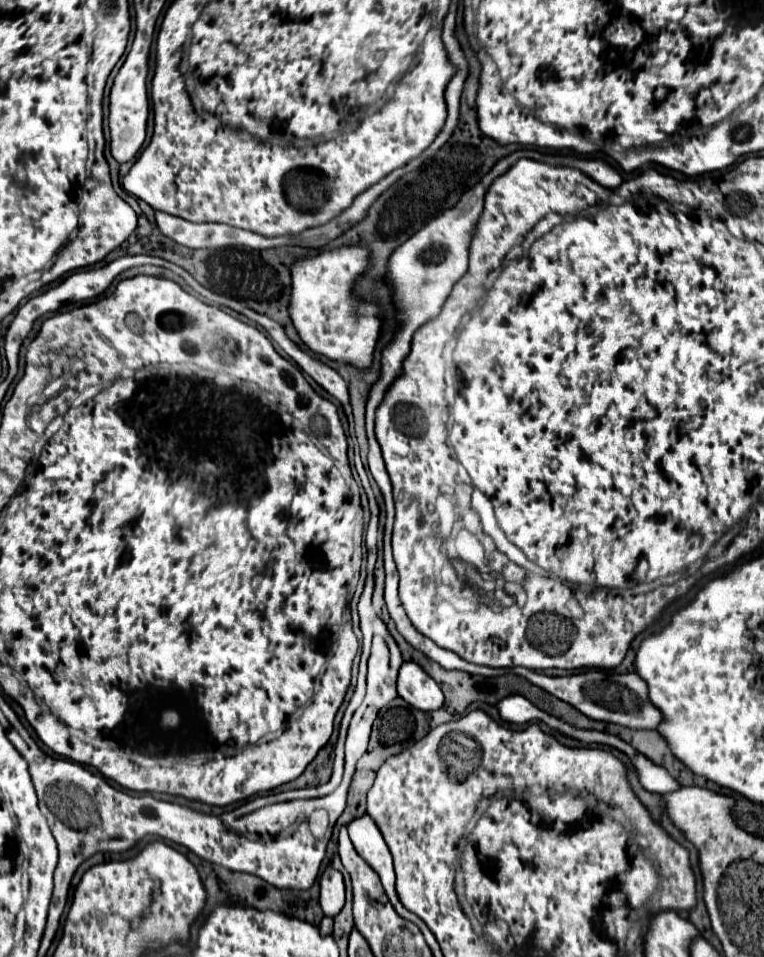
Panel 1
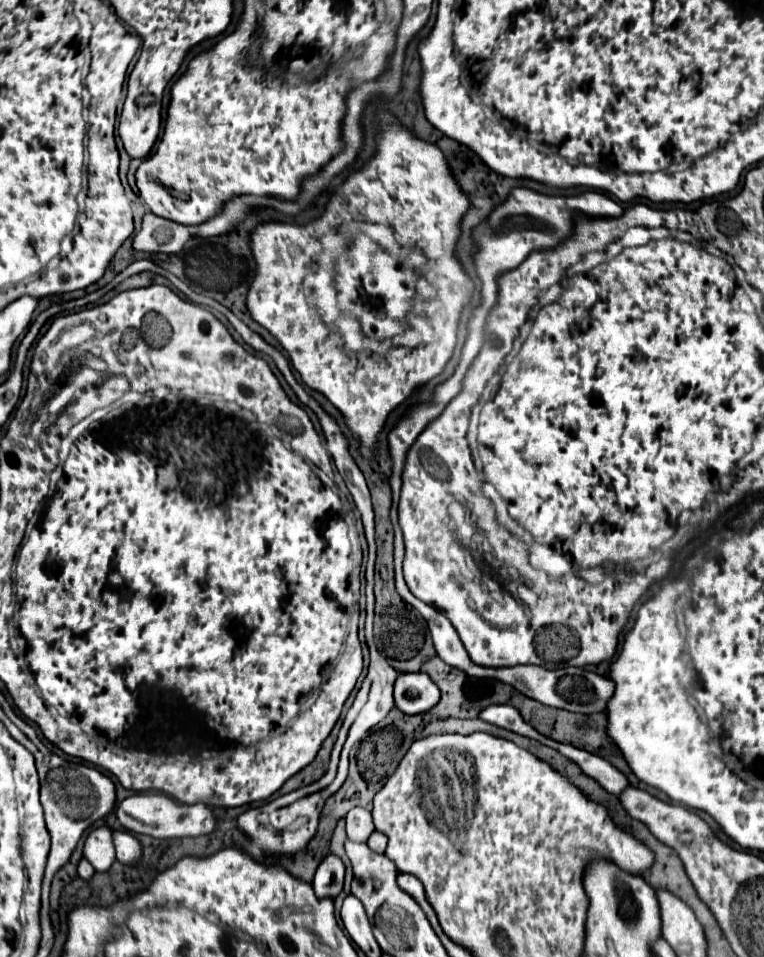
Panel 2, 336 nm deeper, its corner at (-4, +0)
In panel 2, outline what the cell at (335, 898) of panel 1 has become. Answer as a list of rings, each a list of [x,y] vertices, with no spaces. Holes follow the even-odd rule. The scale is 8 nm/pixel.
[[[328,853],[322,859],[322,863],[318,865],[314,881],[312,881],[316,897],[332,897],[334,899],[342,891],[344,873],[346,873],[346,867],[344,867],[342,859]]]

